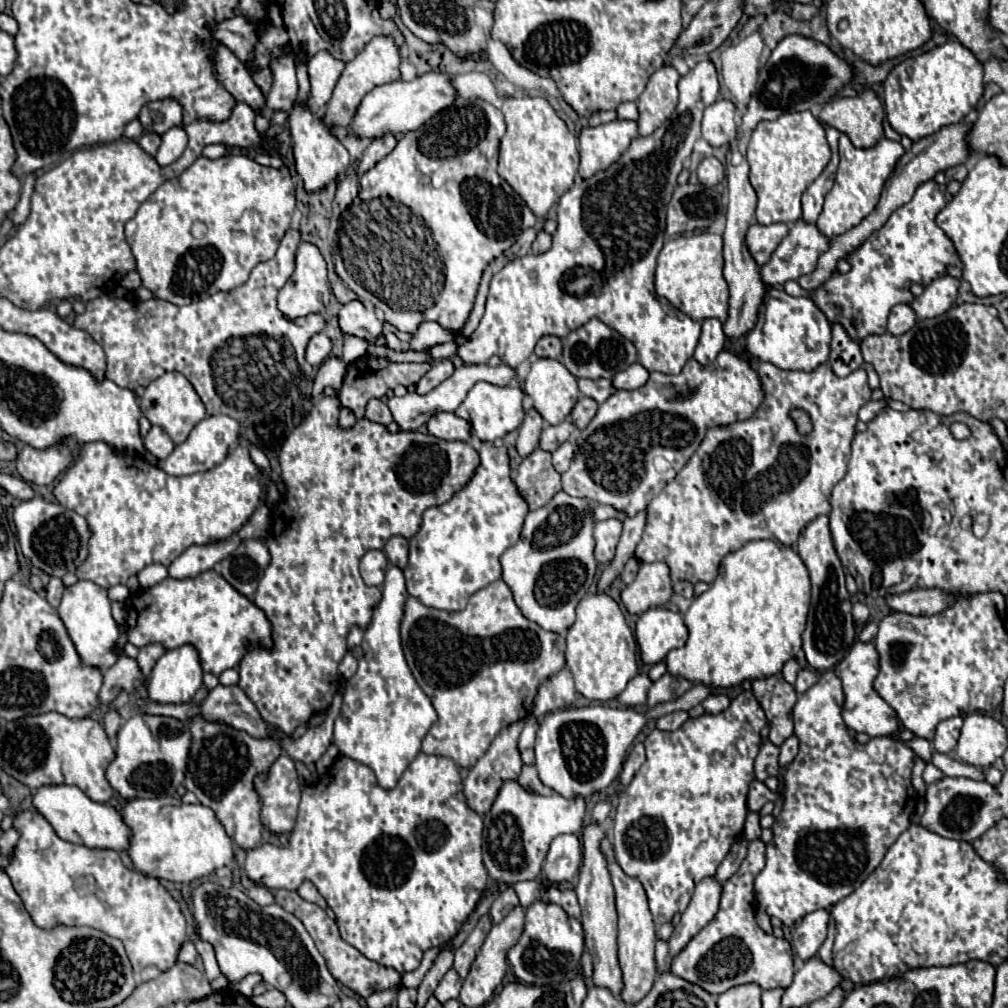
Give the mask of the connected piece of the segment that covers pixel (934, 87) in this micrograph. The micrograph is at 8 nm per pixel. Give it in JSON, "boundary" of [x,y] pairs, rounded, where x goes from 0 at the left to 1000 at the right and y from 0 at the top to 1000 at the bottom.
{"boundary":[[[940,41],[921,53],[891,63],[875,86],[883,126],[893,134],[911,140],[937,124],[952,122],[970,104],[976,92],[976,68],[960,47],[952,41]]]}

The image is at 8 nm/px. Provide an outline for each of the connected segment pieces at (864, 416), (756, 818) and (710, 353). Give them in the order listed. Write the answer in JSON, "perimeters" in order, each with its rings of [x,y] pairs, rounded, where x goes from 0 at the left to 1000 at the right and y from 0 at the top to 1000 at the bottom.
{"perimeters":[[[[879,397],[873,398],[861,398],[855,406],[851,409],[851,416],[853,418],[857,418],[857,420],[861,420],[861,418],[865,418],[871,410],[873,410],[873,406],[879,403]]],[[[742,807],[740,818],[738,818],[738,830],[742,834],[748,834],[748,832],[754,830],[754,824],[756,824],[756,820],[754,820],[754,809],[752,807]]],[[[698,316],[696,332],[688,348],[688,356],[696,362],[702,362],[718,346],[718,340],[720,340],[720,332],[716,328],[716,320],[712,316]]]]}

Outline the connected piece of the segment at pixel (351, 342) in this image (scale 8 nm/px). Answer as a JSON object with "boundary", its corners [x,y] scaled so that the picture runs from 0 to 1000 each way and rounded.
{"boundary":[[[345,334],[345,338],[341,340],[341,352],[339,352],[339,358],[341,360],[351,360],[353,356],[357,356],[361,350],[363,350],[363,344],[365,340],[355,336],[355,334]]]}

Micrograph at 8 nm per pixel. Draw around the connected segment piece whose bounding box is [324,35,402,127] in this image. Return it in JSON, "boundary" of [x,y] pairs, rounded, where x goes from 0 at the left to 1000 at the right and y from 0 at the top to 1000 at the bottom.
{"boundary":[[[377,35],[377,37],[371,37],[367,43],[363,43],[363,47],[349,61],[343,63],[343,68],[339,70],[339,74],[333,82],[331,94],[323,106],[323,114],[321,114],[323,122],[333,124],[333,126],[345,126],[351,118],[351,112],[353,112],[359,96],[367,88],[397,78],[397,61],[399,61],[399,55],[389,37]]]}

